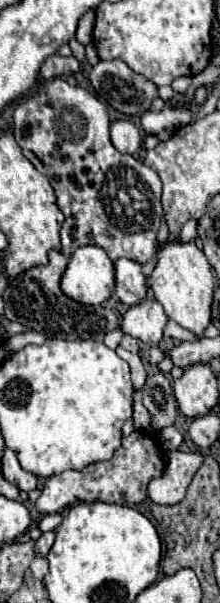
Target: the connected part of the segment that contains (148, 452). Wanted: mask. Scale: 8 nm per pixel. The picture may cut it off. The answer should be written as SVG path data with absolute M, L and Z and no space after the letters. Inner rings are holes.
M131 432L131 436L123 438L123 444L115 450L111 460L89 464L83 470L65 470L61 474L47 478L43 492L35 502L35 508L41 514L55 514L69 508L69 504L77 502L91 504L101 500L111 504L123 504L125 500L129 504L139 504L147 498L147 482L155 476L161 476L163 470L165 458L159 442L147 432Z

